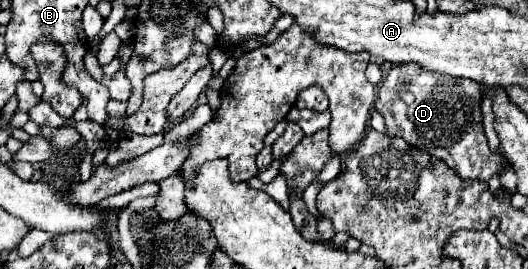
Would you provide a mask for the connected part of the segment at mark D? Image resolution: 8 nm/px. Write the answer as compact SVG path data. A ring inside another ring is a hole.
M398 63L380 85L374 107L384 117L390 137L402 137L412 147L444 161L462 179L488 181L502 173L506 165L502 155L492 151L486 141L480 111L482 95L484 87L476 81L430 73L416 63Z

